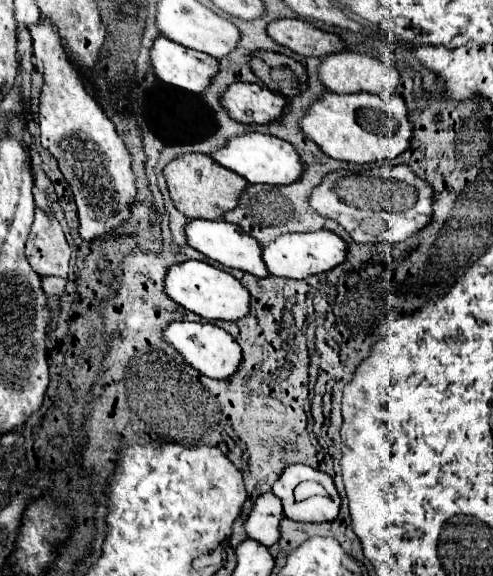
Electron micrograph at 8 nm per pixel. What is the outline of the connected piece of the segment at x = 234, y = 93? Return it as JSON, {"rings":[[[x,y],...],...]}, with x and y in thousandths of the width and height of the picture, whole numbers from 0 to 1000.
{"rings":[[[471,146],[454,163],[454,188],[491,215],[552,215],[580,194],[580,170],[527,146]]]}

